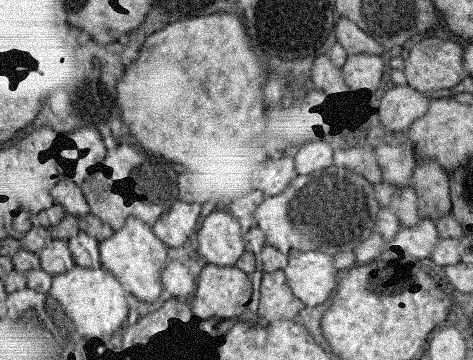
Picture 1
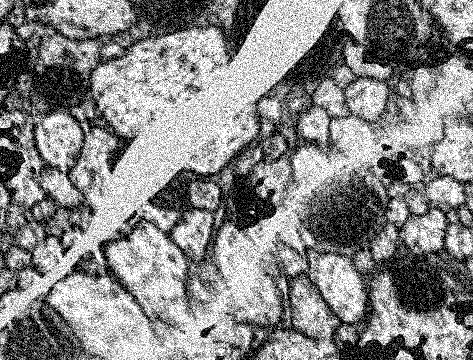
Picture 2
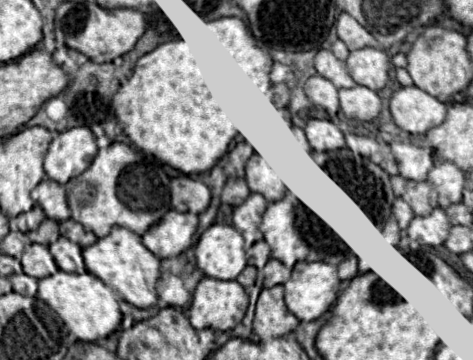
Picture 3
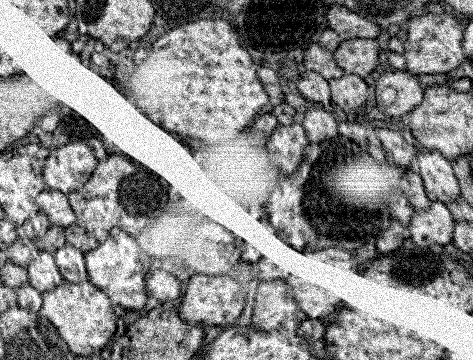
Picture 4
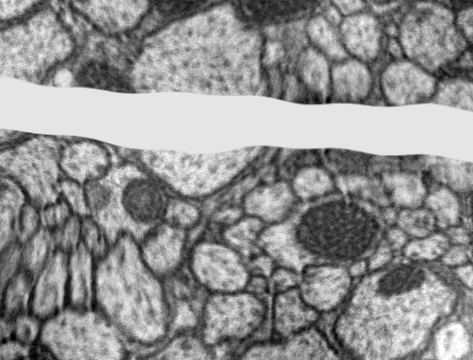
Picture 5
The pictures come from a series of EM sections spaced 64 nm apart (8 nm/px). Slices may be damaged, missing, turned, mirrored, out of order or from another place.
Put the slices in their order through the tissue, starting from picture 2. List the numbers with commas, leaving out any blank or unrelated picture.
2, 4, 1, 3, 5

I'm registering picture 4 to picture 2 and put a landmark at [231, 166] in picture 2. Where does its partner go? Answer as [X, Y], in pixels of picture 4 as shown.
[245, 133]

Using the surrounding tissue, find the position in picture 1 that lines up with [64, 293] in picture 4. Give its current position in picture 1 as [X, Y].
[73, 277]

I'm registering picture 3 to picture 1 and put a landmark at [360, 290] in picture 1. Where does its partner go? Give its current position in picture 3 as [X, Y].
[360, 301]

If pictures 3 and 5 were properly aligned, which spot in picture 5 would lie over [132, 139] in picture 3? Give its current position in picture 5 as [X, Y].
[143, 163]

